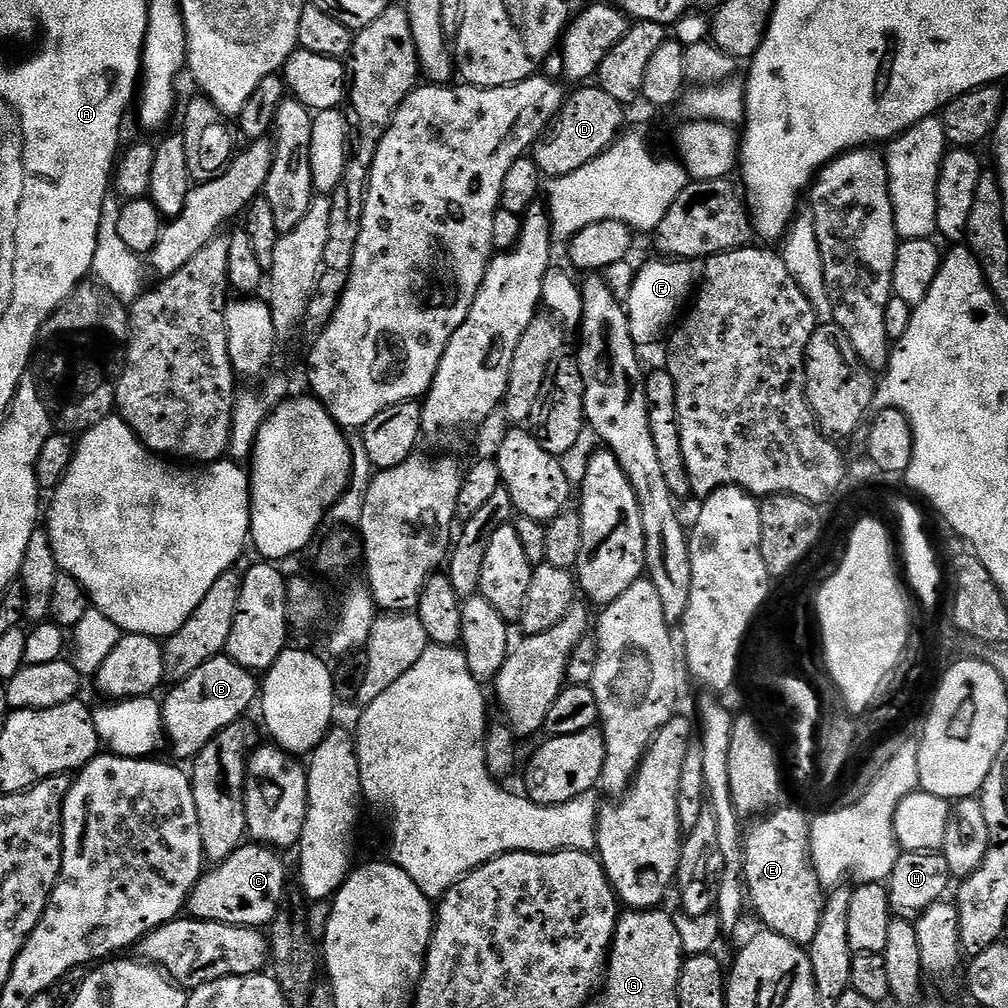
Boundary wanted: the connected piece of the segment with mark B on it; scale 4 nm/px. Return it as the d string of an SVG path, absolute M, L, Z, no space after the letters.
M221 654L202 662L190 678L182 682L171 685L167 690L168 697L163 697L162 711L164 714L164 735L166 737L167 747L172 747L172 752L177 756L177 761L191 761L226 726L235 724L237 720L245 715L244 711L256 700L256 680L257 677L249 668L243 668L238 662L234 662L226 654Z

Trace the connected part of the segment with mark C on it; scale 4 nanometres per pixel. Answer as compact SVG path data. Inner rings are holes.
M255 842L241 844L230 858L209 867L201 875L188 896L187 911L197 920L233 924L239 928L263 929L271 925L286 900L284 864L280 856L281 853L271 846Z

